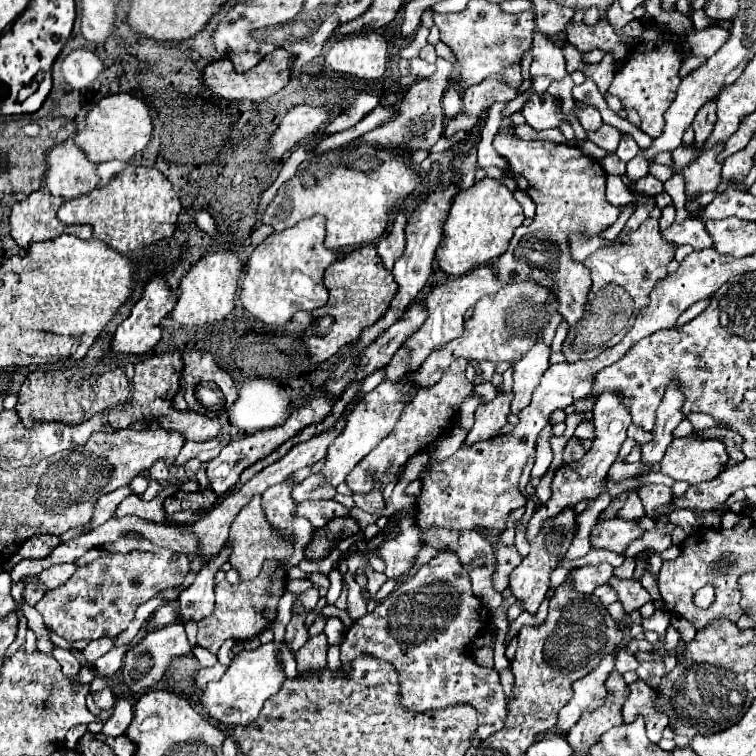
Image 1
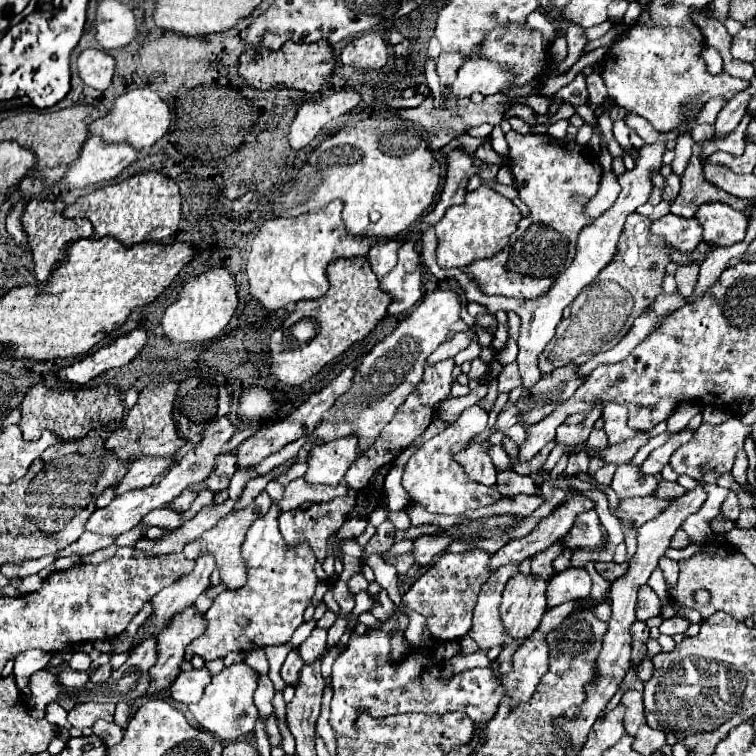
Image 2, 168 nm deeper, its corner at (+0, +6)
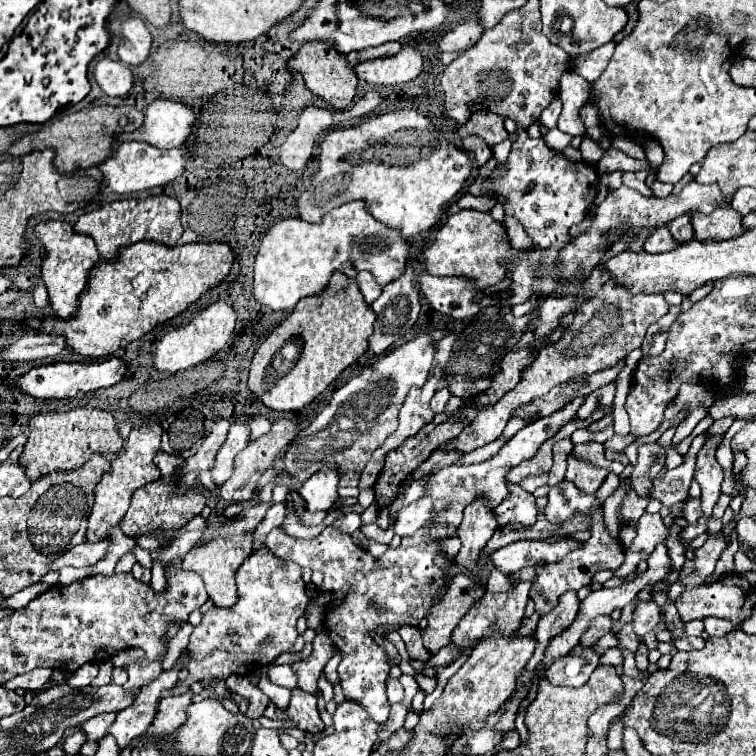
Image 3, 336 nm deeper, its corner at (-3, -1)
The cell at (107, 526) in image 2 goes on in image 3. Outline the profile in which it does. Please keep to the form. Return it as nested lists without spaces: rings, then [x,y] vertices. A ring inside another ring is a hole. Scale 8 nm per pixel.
[[[103,539],[99,543],[81,543],[75,545],[71,551],[63,553],[61,557],[57,557],[57,561],[53,561],[49,565],[51,571],[61,571],[63,567],[87,567],[87,565],[95,565],[107,551],[109,539]]]

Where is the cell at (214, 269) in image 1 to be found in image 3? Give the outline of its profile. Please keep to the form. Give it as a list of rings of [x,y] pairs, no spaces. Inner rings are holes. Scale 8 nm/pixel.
[[[217,301],[211,307],[207,307],[205,311],[201,311],[189,325],[169,331],[155,349],[155,359],[153,359],[153,367],[157,371],[167,371],[167,373],[177,373],[177,371],[185,371],[197,363],[203,363],[207,359],[211,359],[219,349],[225,347],[225,343],[229,341],[233,329],[235,329],[235,311],[225,303],[225,301]]]

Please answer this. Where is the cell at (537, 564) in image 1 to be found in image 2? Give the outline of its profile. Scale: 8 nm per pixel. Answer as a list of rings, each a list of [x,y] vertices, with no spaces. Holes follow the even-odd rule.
[[[514,574],[502,594],[500,616],[508,634],[516,640],[532,636],[546,612],[546,580],[530,574]]]

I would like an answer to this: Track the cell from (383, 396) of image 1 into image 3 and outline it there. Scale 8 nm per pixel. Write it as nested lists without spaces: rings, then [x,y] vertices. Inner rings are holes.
[[[325,463],[317,473],[313,473],[299,489],[301,499],[305,501],[305,509],[315,513],[315,511],[327,511],[331,509],[339,495],[337,495],[337,487],[339,487],[339,475],[337,469],[329,463]]]

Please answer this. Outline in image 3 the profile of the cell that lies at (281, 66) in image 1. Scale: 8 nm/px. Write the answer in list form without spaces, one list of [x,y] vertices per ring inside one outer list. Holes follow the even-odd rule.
[[[315,41],[315,43],[305,43],[299,53],[289,61],[289,69],[291,71],[297,71],[303,75],[305,79],[305,85],[315,93],[319,95],[323,101],[327,101],[329,105],[333,105],[335,109],[347,109],[357,93],[357,73],[355,73],[355,63],[339,53],[333,43],[321,43],[321,41]]]

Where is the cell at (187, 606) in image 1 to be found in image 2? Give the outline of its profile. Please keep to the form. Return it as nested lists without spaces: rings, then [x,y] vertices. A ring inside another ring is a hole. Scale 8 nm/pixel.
[[[194,604],[186,608],[186,612],[178,612],[178,616],[174,616],[174,620],[162,628],[162,636],[158,636],[158,662],[150,668],[152,682],[148,694],[158,694],[176,680],[186,646],[204,630],[206,618],[196,610]]]

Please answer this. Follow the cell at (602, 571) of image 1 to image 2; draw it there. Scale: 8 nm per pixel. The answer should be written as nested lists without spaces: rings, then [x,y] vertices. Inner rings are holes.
[[[568,568],[566,572],[554,574],[548,580],[548,590],[546,590],[548,608],[564,604],[566,600],[590,596],[590,586],[592,578],[586,572],[586,568]]]

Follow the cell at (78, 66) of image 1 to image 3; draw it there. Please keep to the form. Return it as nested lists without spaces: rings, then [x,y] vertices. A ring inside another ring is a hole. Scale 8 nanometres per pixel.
[[[101,59],[95,67],[95,81],[109,97],[123,97],[133,87],[133,71],[121,61]]]

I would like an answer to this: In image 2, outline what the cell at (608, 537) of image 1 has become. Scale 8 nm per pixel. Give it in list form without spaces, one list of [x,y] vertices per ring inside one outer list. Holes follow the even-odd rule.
[[[596,510],[582,512],[564,538],[566,548],[598,548],[602,544],[602,522]]]

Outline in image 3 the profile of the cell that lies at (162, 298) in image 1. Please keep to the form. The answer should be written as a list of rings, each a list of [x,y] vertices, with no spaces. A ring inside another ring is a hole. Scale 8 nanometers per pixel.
[[[107,359],[107,361],[57,361],[57,363],[47,363],[41,367],[33,367],[31,371],[23,373],[13,387],[17,387],[21,393],[31,395],[35,399],[71,399],[79,393],[89,393],[97,391],[101,387],[111,387],[123,379],[127,371],[127,365],[119,359]]]

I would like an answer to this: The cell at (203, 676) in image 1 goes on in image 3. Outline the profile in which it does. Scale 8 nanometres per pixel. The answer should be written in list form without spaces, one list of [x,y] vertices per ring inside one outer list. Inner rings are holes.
[[[187,691],[183,695],[167,697],[157,705],[157,715],[153,723],[149,725],[149,731],[145,737],[155,737],[155,739],[165,739],[171,735],[183,721],[185,721],[185,709],[191,705],[193,693]]]

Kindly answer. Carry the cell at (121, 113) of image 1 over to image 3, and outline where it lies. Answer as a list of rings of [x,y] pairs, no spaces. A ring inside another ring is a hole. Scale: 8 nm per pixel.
[[[157,99],[145,109],[145,121],[141,129],[131,135],[119,135],[119,141],[145,141],[159,149],[181,147],[193,133],[195,115],[185,103]]]

